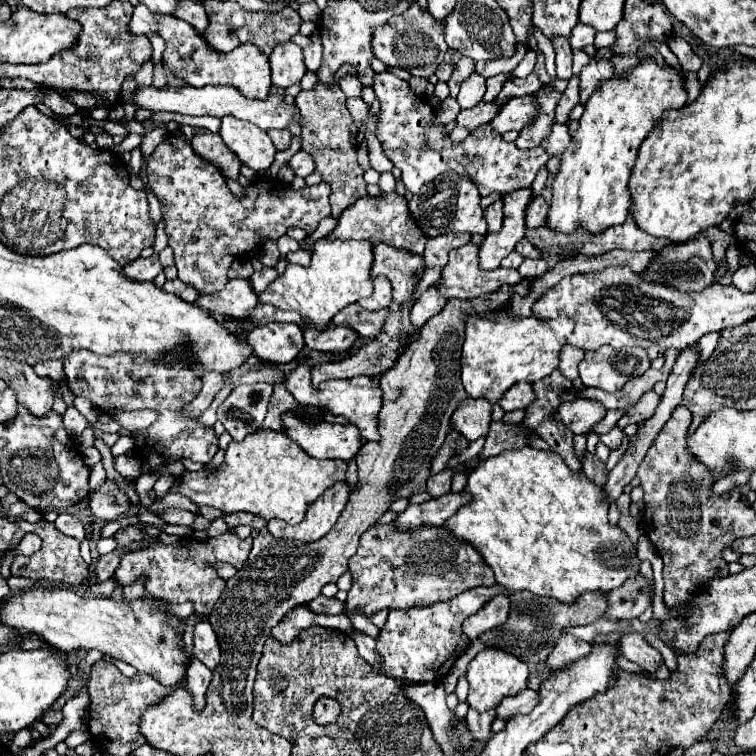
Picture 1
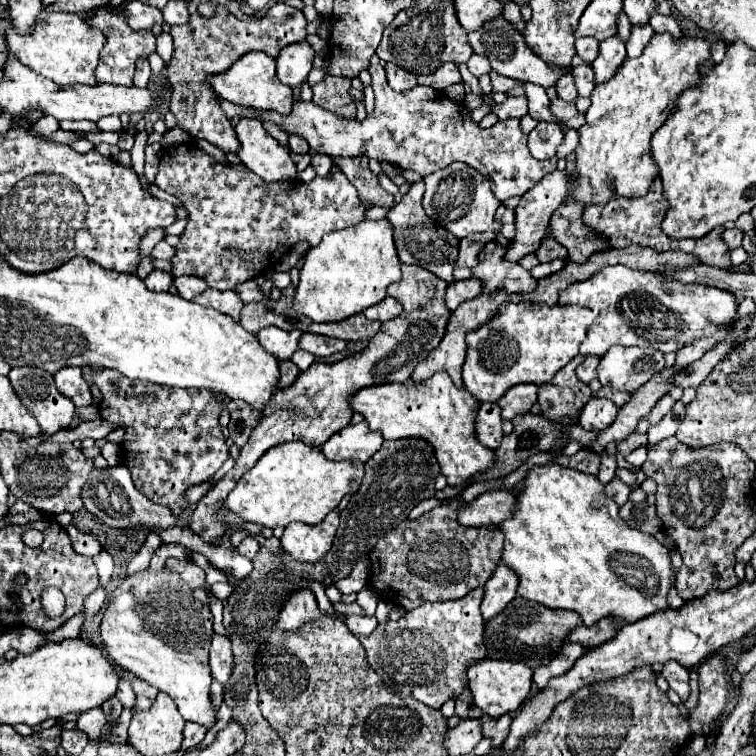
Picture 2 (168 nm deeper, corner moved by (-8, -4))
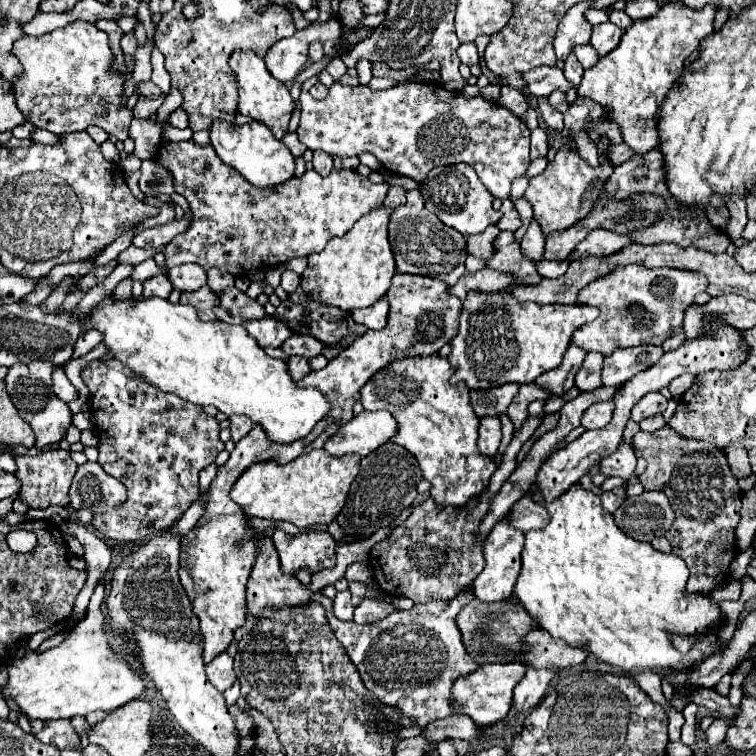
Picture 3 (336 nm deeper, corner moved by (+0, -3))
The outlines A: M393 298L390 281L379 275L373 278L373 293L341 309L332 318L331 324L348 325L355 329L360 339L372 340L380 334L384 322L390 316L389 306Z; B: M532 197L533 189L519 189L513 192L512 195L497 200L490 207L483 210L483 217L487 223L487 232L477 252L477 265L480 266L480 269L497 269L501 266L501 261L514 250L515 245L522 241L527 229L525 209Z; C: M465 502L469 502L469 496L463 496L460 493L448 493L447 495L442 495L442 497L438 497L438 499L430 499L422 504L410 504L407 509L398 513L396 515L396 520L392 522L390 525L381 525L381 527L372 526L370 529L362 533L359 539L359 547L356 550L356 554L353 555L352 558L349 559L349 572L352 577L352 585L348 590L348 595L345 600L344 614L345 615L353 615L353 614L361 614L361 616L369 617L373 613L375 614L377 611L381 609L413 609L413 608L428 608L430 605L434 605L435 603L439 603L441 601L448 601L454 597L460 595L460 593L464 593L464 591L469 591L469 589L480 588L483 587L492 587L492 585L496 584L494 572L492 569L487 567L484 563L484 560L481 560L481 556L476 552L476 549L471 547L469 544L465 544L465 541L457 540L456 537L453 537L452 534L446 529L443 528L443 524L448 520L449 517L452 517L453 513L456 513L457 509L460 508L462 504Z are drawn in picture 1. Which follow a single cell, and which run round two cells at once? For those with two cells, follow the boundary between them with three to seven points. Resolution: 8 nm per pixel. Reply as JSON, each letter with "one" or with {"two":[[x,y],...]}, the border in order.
{"A":{"two":[[357,302],[370,311],[383,306],[388,307]]},"B":{"two":[[502,199],[501,227],[497,231],[487,232]]},"C":{"two":[[390,524],[395,528],[406,530],[424,524],[442,526]]}}

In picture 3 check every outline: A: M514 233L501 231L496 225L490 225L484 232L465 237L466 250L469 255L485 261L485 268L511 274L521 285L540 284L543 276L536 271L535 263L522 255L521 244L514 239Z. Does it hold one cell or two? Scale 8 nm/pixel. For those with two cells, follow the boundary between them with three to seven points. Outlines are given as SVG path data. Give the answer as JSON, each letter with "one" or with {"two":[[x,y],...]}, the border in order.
{"A":{"two":[[501,231],[494,238],[492,243],[493,251],[485,261]]}}

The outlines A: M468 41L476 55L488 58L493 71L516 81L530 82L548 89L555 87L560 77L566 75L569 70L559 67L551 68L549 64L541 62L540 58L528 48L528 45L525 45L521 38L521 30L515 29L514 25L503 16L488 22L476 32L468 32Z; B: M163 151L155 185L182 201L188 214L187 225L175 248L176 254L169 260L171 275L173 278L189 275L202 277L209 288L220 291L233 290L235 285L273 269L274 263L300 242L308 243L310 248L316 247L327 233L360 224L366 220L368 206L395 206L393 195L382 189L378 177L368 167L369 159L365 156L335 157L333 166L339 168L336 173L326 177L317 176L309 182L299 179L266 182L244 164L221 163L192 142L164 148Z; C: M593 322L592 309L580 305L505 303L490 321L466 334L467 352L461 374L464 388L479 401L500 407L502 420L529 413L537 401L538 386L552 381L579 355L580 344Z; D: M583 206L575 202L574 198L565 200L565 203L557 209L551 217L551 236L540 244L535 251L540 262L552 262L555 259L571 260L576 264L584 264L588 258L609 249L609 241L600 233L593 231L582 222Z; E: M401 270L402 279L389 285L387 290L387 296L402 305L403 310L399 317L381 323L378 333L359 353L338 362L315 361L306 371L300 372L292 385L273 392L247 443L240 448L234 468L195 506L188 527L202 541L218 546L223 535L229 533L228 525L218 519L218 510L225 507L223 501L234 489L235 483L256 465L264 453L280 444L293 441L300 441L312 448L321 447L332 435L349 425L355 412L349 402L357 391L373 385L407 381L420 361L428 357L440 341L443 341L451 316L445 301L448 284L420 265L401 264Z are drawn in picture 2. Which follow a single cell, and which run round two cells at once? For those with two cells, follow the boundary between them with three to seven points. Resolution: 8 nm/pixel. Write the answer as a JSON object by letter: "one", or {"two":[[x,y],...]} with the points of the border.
{"A":"one","B":{"two":[[339,170],[355,187],[359,198],[367,206]]},"C":{"two":[[537,386],[529,382],[515,384],[494,402]]},"D":{"two":[[550,237],[555,238],[566,249],[567,259]]},"E":"one"}

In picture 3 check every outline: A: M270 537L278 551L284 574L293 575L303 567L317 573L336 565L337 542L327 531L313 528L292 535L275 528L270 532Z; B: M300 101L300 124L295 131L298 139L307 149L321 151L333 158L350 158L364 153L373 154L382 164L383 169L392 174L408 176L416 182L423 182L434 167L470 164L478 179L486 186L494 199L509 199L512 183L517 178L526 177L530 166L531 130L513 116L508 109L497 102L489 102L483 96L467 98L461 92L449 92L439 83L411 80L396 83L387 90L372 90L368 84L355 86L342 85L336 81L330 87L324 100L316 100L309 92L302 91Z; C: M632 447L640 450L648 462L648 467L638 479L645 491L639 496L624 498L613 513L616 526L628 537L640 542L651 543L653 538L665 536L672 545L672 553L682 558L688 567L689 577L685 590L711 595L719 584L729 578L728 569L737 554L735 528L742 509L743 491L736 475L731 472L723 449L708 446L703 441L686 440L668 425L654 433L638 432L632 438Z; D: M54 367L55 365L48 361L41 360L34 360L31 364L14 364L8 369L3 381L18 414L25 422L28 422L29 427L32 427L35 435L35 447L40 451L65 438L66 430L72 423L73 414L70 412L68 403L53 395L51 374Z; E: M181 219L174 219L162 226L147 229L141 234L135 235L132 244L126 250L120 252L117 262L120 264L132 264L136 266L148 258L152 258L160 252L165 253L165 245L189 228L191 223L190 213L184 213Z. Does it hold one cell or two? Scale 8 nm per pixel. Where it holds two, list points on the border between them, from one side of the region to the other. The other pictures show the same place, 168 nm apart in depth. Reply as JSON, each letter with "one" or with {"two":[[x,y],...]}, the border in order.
{"A":"one","B":"one","C":{"two":[[645,491],[660,490],[667,497],[674,513],[674,521],[665,532],[665,535]]},"D":"one","E":{"two":[[131,244],[144,249],[162,245],[164,247]]}}

